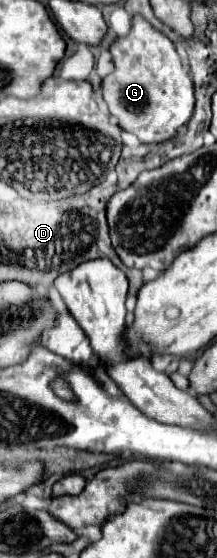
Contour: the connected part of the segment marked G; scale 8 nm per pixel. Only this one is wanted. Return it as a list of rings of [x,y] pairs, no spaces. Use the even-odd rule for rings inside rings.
[[[135,16],[131,32],[111,46],[111,56],[115,72],[103,80],[101,90],[117,124],[135,134],[143,144],[157,144],[173,138],[177,128],[191,118],[195,106],[193,82],[183,70],[173,42],[149,26],[147,20]]]

